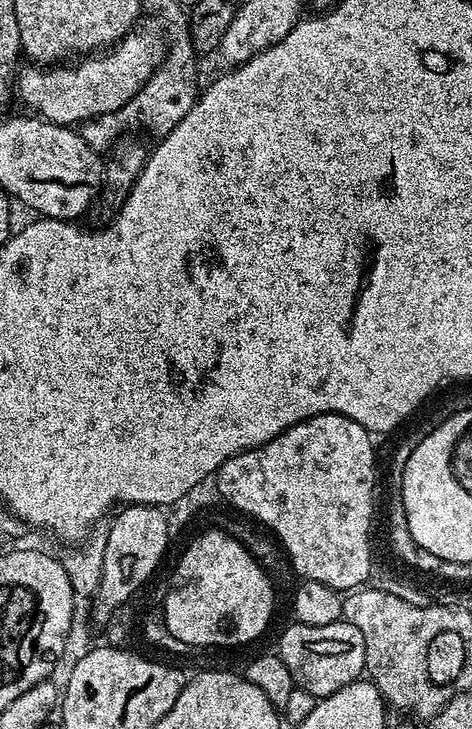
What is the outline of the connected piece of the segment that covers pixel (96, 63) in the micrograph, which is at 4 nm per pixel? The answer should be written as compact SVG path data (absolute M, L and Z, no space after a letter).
M133 30L119 41L111 50L103 54L88 54L83 58L77 59L73 68L65 66L28 66L21 67L16 81L16 92L18 100L24 104L29 104L33 108L33 113L39 114L50 124L62 124L65 126L76 126L81 122L89 121L91 118L102 115L103 112L115 111L123 107L132 96L138 94L139 90L160 68L164 48L156 38L157 33L140 32Z

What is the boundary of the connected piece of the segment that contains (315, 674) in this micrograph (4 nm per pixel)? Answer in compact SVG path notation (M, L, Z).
M343 618L330 622L330 626L292 622L280 636L278 655L286 662L293 685L317 698L342 690L342 686L361 679L366 672L366 642L362 642L362 630Z

